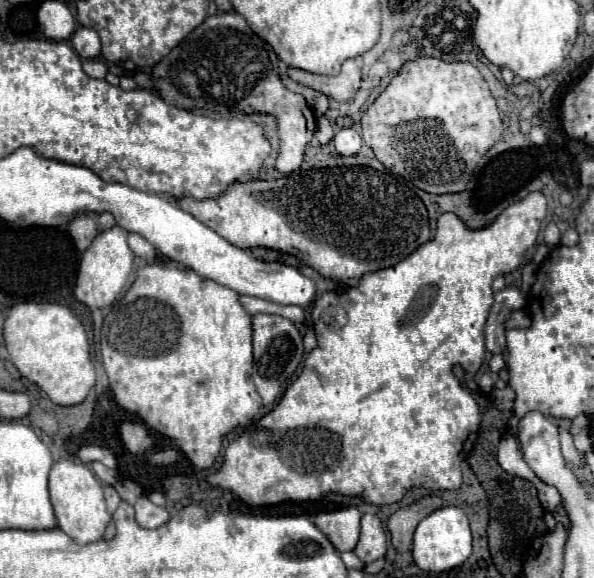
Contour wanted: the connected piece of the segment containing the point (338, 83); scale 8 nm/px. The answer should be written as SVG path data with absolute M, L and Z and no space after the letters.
M347 59L343 63L343 69L339 75L317 75L317 73L309 73L309 71L295 69L295 67L289 67L287 73L293 81L313 87L313 89L329 95L335 101L351 99L357 93L359 83L361 83L361 67L357 65L355 59Z

